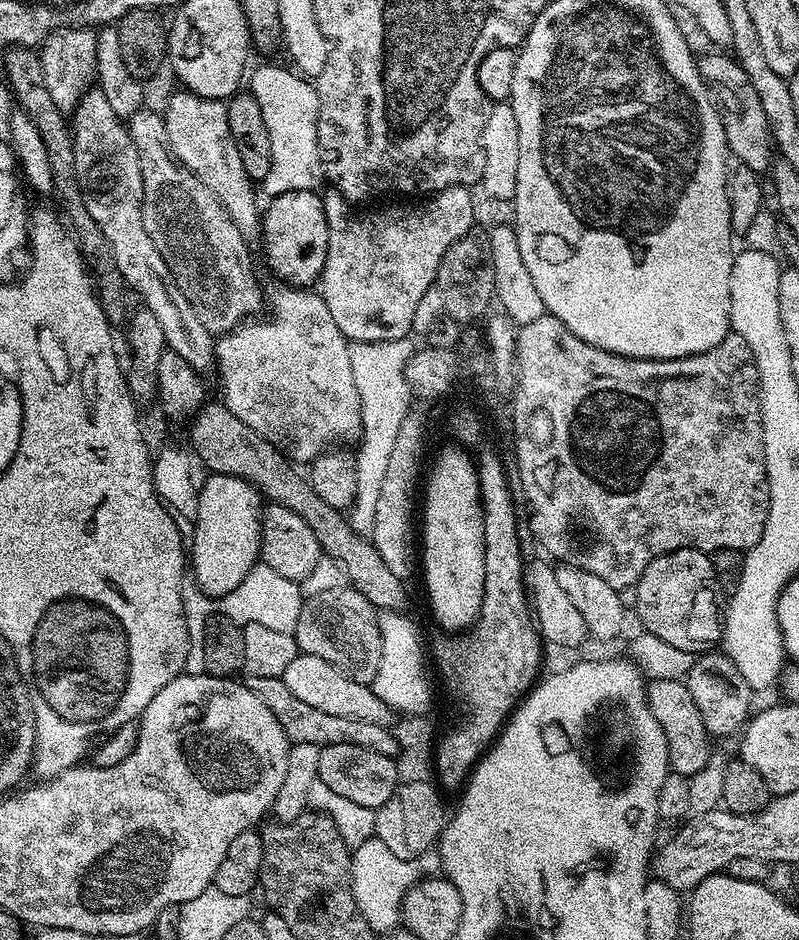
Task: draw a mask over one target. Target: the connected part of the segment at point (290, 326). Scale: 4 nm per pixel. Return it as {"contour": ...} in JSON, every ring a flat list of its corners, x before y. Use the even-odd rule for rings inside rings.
{"contour":[[276,286,272,292,272,297,268,300,268,317,265,320,248,318,236,325,231,332,225,332,215,341,214,344,214,372,220,375,220,392,222,403,250,430,258,430,262,438,266,438,281,452,287,454,297,465,308,466,312,461,317,460,323,452,333,447,337,442,348,442,344,440,359,441,362,430,362,402,358,398,358,386,354,386,354,370,350,362,350,341,338,330,334,323,330,309,326,307,326,302,321,298,319,291,309,290,304,286]]}

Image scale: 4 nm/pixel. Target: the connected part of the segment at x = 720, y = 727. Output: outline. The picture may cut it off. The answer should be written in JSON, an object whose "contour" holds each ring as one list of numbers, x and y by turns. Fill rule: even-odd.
{"contour":[[709,650,697,655,693,660,696,661,693,662,688,676,686,675,686,683,690,695,694,697,694,702,702,714,702,722,706,722,709,737,732,735,735,737,748,723,750,713,753,711,752,688,746,686,746,678,738,674,738,666,734,666,734,662,723,651]]}

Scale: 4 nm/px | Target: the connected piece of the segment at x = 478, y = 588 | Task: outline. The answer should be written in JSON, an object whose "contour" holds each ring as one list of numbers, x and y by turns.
{"contour":[[449,446,444,448,436,456,436,461,432,464,432,469,427,469,426,483,422,488,422,508,424,504,424,552,422,548,422,564,424,560,424,588,428,591,428,604,432,607,432,616,445,628,445,633,460,634,463,630,471,629,476,623,480,607,482,606,482,586,486,582,486,530,484,529,484,511,480,505,480,479,476,473,476,462,471,455,464,453,465,449,460,446]]}

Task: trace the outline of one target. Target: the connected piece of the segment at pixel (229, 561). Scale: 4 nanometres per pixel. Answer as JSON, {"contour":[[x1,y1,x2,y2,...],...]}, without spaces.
{"contour":[[215,474,207,477,209,480,199,485,198,488,198,514,194,521,196,529,190,536,190,572,196,575,195,587,209,598,219,598,230,594,246,574,261,559,260,555,260,530,262,497,253,484,237,476,218,476]]}

